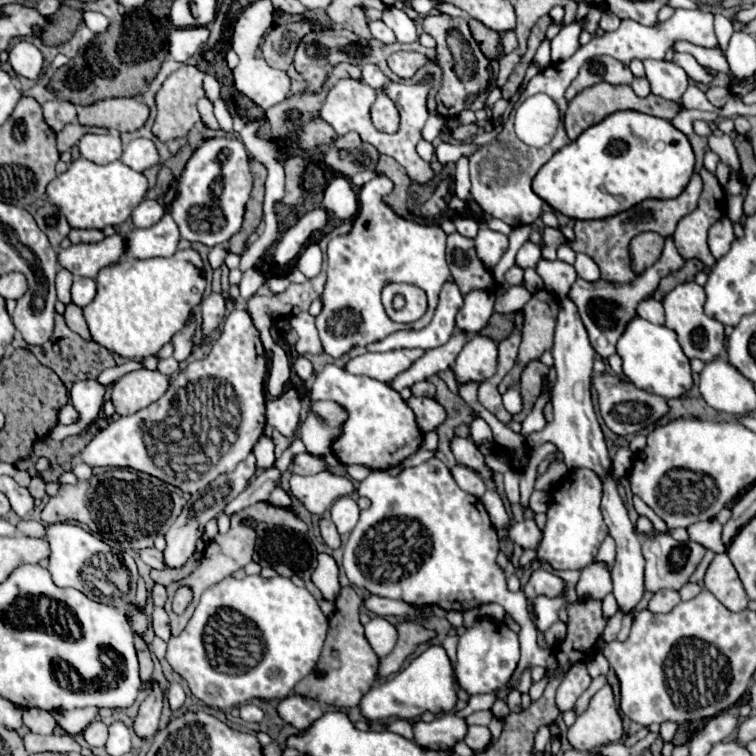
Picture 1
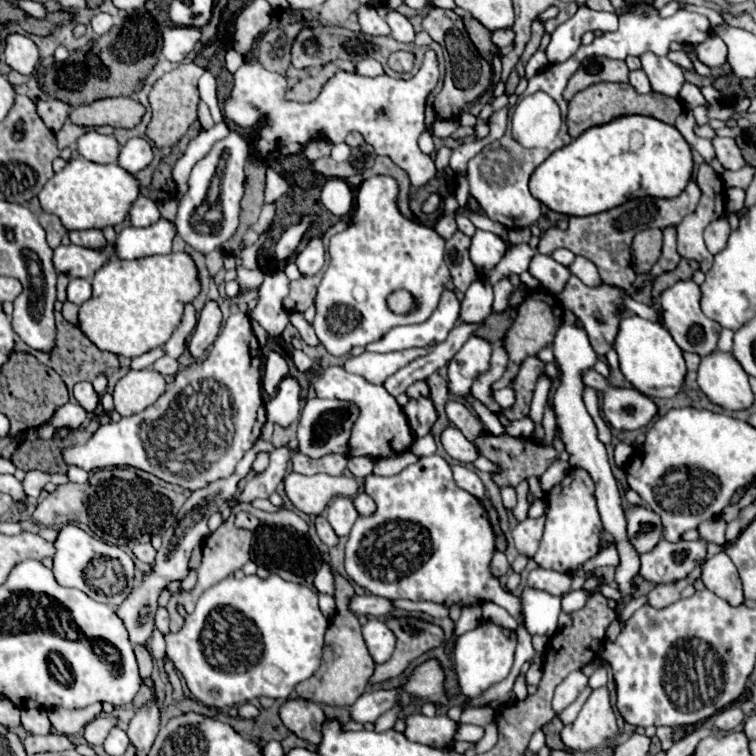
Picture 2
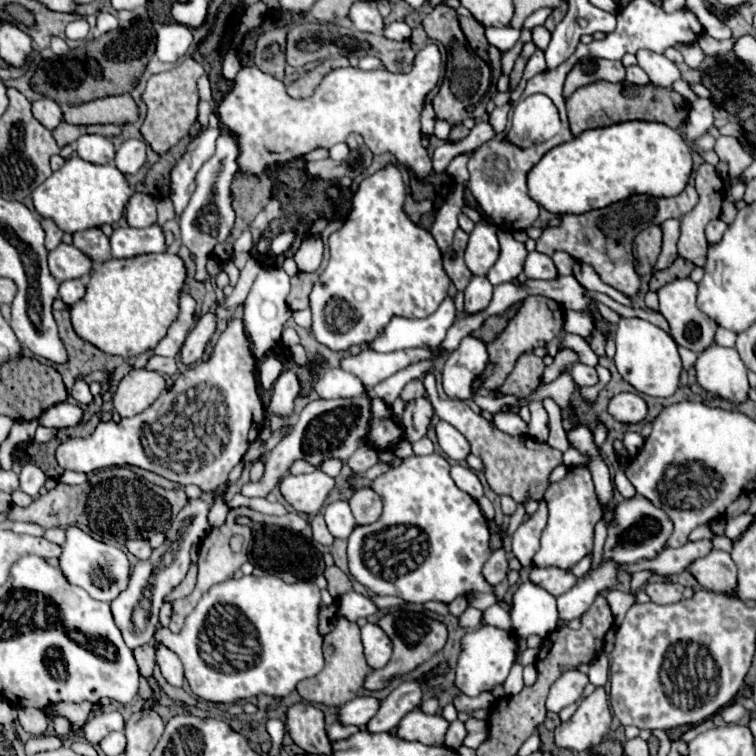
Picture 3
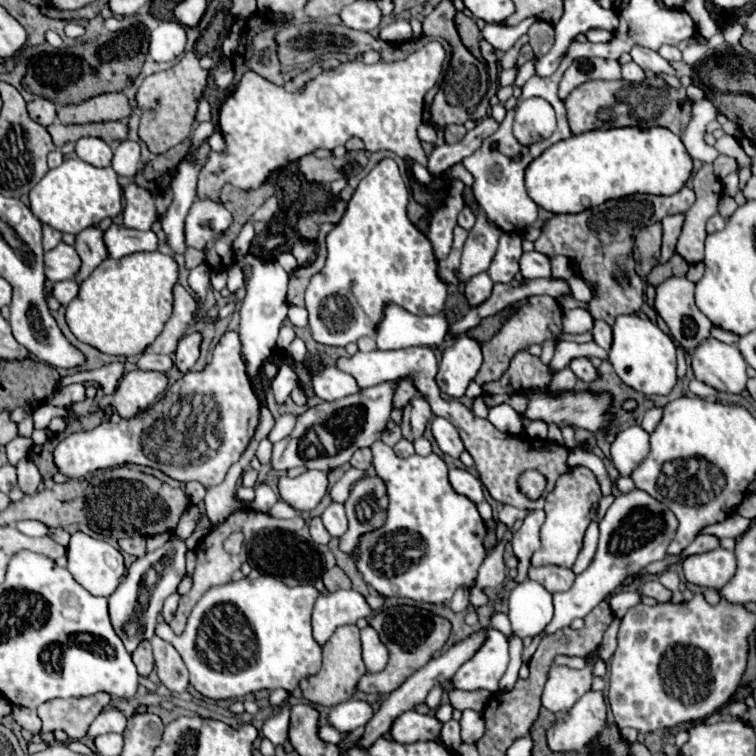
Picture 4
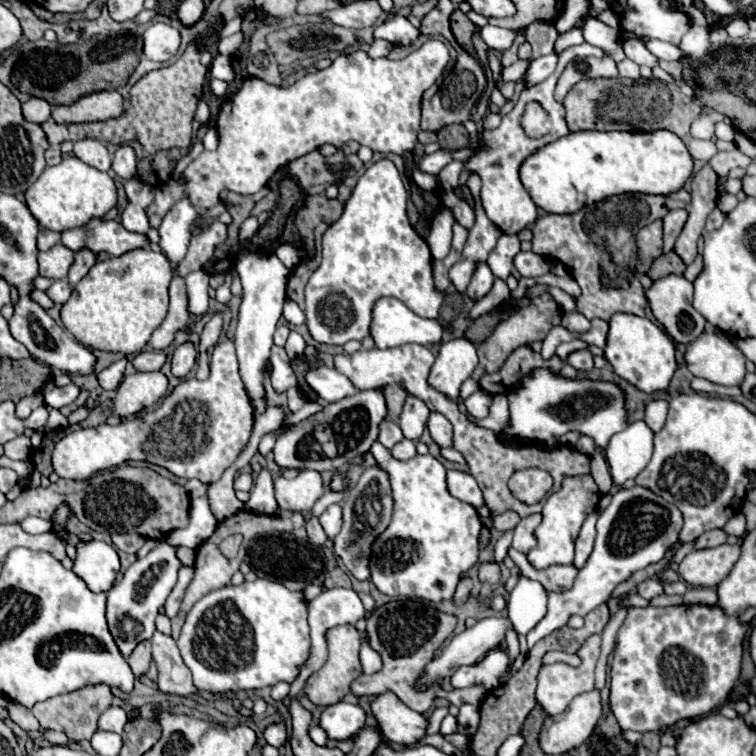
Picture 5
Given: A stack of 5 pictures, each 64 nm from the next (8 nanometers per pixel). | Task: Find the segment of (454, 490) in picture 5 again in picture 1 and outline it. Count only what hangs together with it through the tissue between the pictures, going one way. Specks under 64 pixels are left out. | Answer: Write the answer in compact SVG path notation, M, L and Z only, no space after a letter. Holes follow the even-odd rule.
M454 466L452 468L452 476L454 476L454 480L458 482L458 486L462 490L466 490L468 494L472 494L476 498L480 498L484 494L484 490L486 490L486 486L480 480L480 476L474 470L466 468L466 466Z

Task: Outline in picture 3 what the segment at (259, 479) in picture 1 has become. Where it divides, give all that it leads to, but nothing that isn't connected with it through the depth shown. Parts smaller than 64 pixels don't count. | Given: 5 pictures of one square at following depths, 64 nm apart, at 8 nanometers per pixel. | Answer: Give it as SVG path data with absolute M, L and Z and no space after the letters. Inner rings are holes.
M342 398L342 400L314 400L306 404L300 412L298 424L294 430L278 442L278 446L268 454L266 472L258 482L248 482L242 486L244 496L260 496L266 498L280 482L282 476L288 474L288 468L294 460L304 458L310 464L320 464L326 458L340 458L348 460L356 448L364 444L364 436L368 432L368 418L370 418L370 404L368 398Z

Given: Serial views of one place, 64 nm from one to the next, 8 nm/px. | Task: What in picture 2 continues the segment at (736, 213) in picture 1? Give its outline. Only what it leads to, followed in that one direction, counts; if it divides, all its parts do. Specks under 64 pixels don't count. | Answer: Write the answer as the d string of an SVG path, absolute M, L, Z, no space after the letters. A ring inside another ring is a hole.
M732 187L726 190L726 195L726 209L731 213L738 214L744 207L745 191L738 187Z

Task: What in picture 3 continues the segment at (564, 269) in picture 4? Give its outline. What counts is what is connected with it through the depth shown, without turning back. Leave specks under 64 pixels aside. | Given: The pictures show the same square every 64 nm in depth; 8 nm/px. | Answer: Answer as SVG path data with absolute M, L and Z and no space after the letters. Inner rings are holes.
M554 252L552 260L554 260L554 264L556 264L556 268L558 268L560 274L564 274L564 276L572 274L574 260L572 260L572 256L568 256L568 252Z

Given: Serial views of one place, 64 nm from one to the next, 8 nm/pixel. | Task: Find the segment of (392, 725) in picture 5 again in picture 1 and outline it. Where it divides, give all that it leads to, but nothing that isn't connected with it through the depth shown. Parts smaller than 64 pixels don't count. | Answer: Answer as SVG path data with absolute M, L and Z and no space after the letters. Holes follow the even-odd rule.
M448 712L442 716L436 716L430 724L426 722L414 722L414 740L422 748L432 748L432 750L452 750L456 742L462 742L468 724L464 718Z

